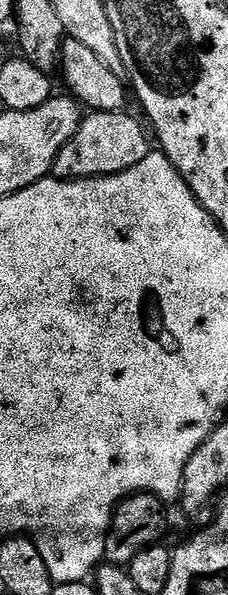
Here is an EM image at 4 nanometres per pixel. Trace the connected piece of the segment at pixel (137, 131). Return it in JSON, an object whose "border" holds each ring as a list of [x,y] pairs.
{"border":[[[125,110],[95,111],[87,114],[68,145],[60,149],[54,162],[53,178],[96,179],[100,175],[119,175],[132,169],[132,165],[140,165],[140,161],[150,155],[152,139],[141,118],[133,119],[126,114]]]}

